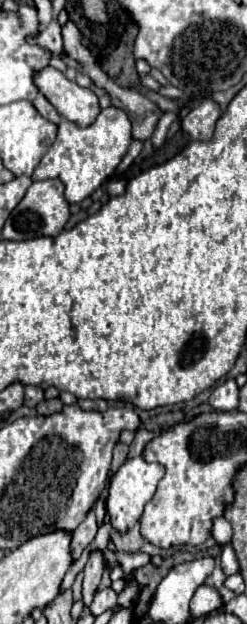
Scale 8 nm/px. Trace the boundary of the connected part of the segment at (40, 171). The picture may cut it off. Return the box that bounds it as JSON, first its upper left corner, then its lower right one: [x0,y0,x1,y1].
[33,106,133,204]

